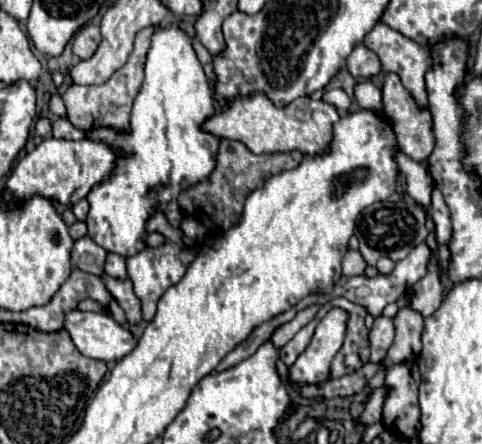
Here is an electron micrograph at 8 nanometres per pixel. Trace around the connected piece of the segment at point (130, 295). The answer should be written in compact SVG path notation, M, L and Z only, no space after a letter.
M102 274L102 280L108 288L108 292L120 302L120 306L126 312L126 320L130 324L138 324L142 320L142 312L140 312L140 300L132 290L132 282L130 280L116 280L108 274Z

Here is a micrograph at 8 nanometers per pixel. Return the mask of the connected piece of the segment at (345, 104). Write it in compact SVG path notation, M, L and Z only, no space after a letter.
M340 88L326 90L322 100L328 102L328 104L332 104L332 106L336 106L340 112L346 112L346 110L350 108L350 98L348 98L348 94L346 94L344 90L340 90Z

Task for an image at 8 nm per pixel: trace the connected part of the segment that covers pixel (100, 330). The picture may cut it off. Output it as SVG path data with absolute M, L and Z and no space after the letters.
M72 310L66 314L64 328L70 332L76 348L94 360L120 360L138 344L134 334L110 314Z

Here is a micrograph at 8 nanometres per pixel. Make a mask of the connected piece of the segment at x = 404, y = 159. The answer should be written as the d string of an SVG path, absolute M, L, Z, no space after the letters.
M400 150L394 152L394 160L396 160L400 172L406 176L406 192L408 192L408 196L428 212L428 208L430 208L430 192L434 188L434 180L428 174L426 164L422 166L420 162L412 160L410 156L404 156L404 152L400 152Z

